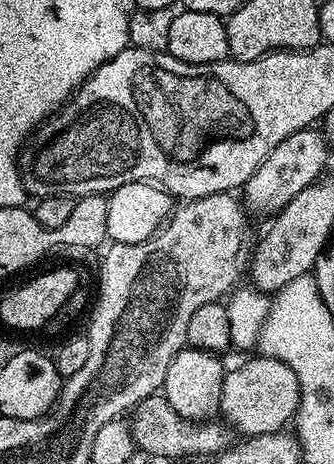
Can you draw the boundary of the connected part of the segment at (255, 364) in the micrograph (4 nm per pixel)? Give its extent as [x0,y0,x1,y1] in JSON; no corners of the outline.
[219,355,299,437]

